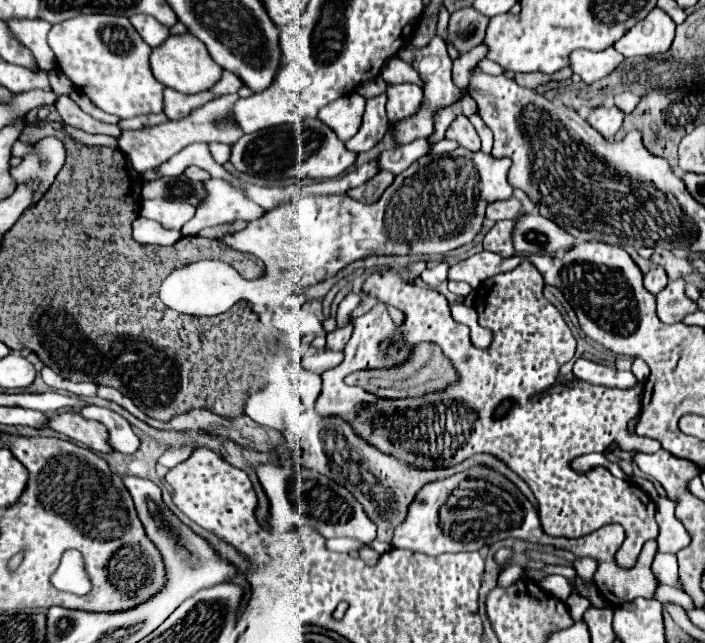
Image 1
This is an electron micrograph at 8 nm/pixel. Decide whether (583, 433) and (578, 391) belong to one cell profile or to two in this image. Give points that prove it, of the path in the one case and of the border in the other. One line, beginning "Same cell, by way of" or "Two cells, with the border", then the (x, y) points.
Same cell, by way of (572, 401)

